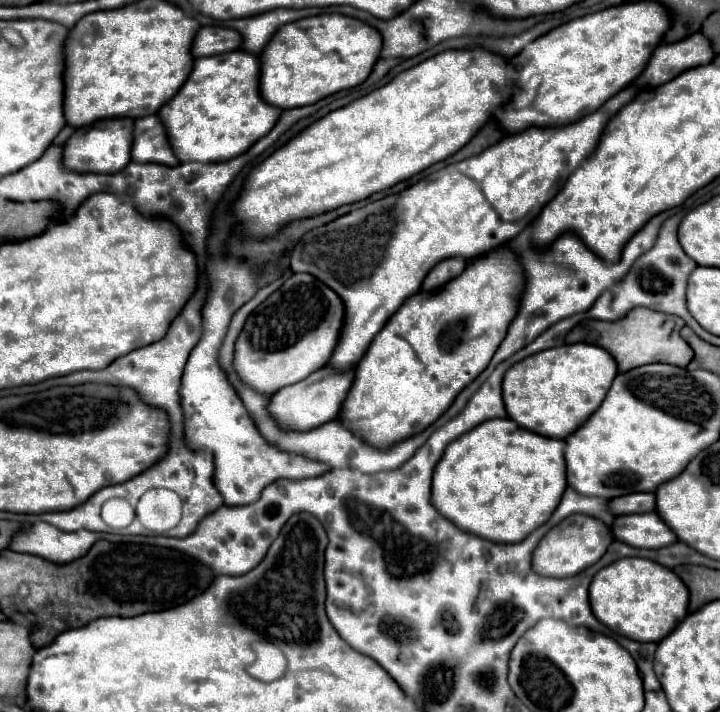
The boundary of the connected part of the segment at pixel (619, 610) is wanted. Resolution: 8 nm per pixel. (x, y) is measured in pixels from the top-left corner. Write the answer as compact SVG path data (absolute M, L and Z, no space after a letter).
M621 558L601 568L589 586L593 614L613 632L637 642L661 642L687 616L687 598L683 580L647 558Z

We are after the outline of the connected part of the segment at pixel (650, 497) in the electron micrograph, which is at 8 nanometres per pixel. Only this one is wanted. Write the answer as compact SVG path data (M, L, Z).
M645 492L645 494L627 494L623 498L615 498L607 502L609 510L619 516L619 514L639 514L639 512L653 512L655 510L655 494Z

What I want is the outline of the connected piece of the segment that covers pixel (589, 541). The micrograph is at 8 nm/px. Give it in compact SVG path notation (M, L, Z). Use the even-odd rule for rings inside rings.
M573 514L565 518L561 524L551 528L537 548L533 550L531 558L531 568L541 574L541 576L555 576L555 578L565 578L565 576L575 576L583 572L585 568L593 566L607 550L607 546L613 542L611 530L597 518L583 516L583 514Z

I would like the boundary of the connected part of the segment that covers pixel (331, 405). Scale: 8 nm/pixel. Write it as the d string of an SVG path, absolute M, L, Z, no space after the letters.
M321 368L321 370L313 372L311 376L307 376L305 380L295 382L295 384L285 386L283 390L275 392L275 396L271 398L271 406L269 406L271 414L287 428L295 428L295 430L317 428L323 422L329 422L339 416L353 380L355 380L353 368L347 372L337 372L333 368Z

